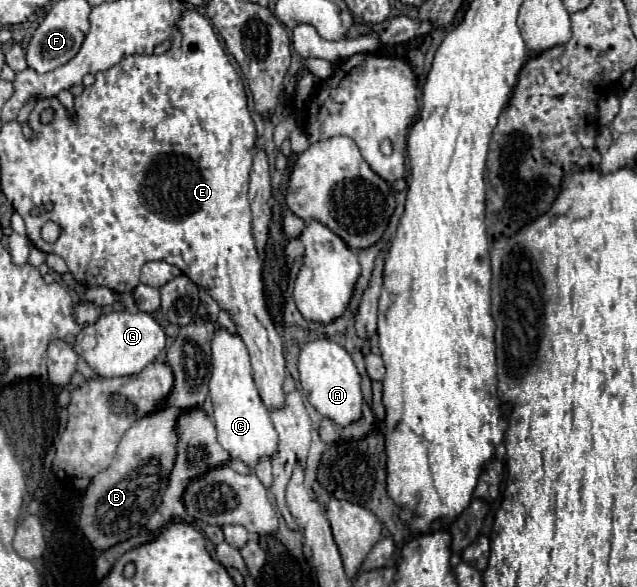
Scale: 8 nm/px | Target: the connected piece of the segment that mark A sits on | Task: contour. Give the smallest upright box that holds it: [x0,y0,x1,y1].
[299,338,363,426]

